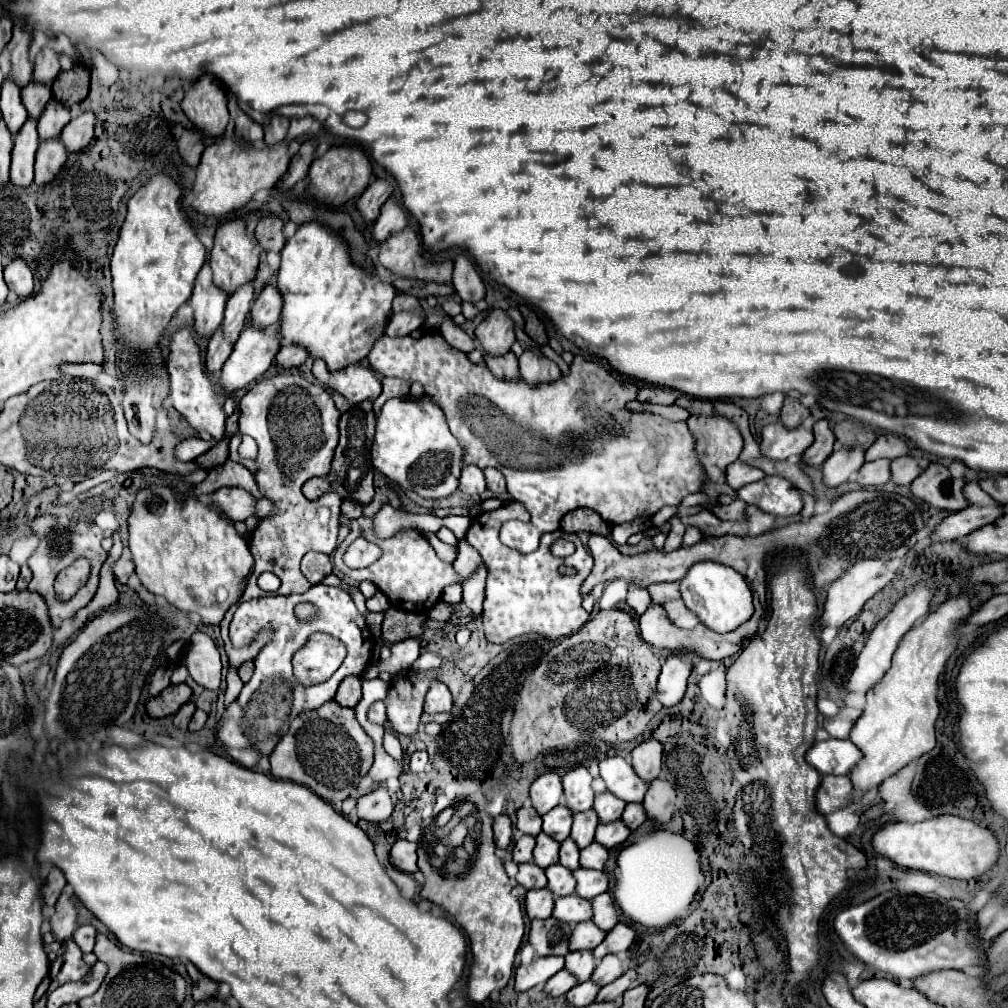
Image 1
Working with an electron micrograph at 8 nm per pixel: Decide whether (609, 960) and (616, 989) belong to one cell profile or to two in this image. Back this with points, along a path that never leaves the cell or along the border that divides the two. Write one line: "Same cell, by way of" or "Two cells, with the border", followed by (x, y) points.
Two cells, with the border (602, 987), (609, 985), (610, 983), (612, 983), (612, 981), (618, 979), (618, 977), (621, 977), (625, 973), (626, 967)

